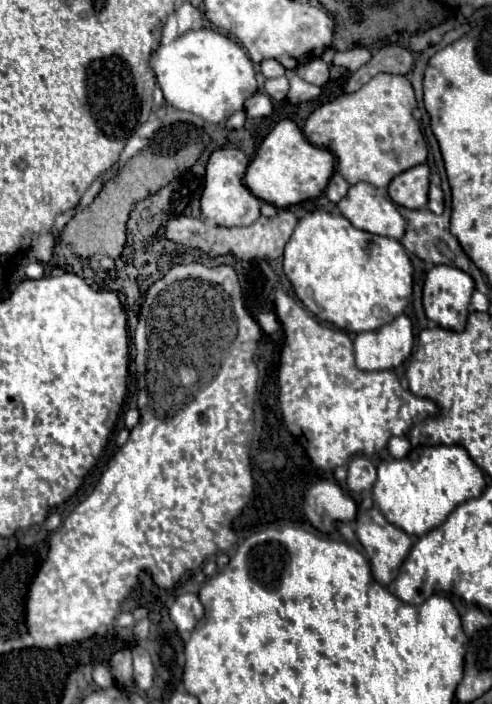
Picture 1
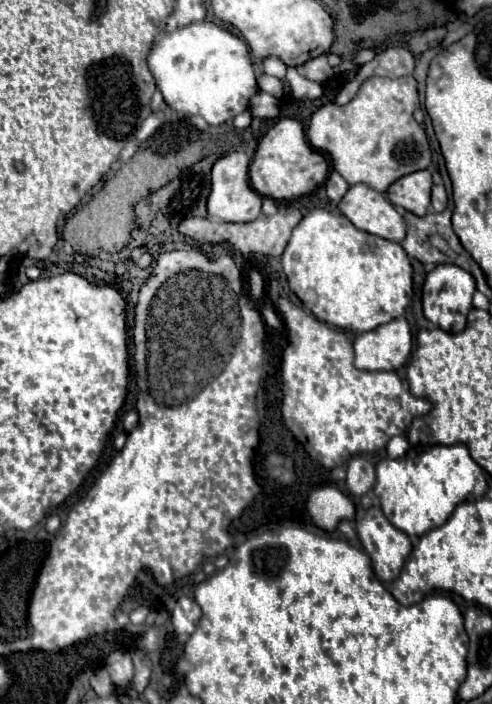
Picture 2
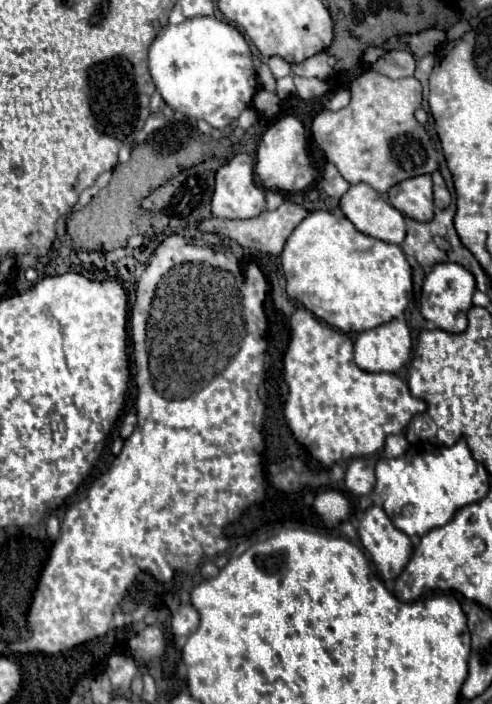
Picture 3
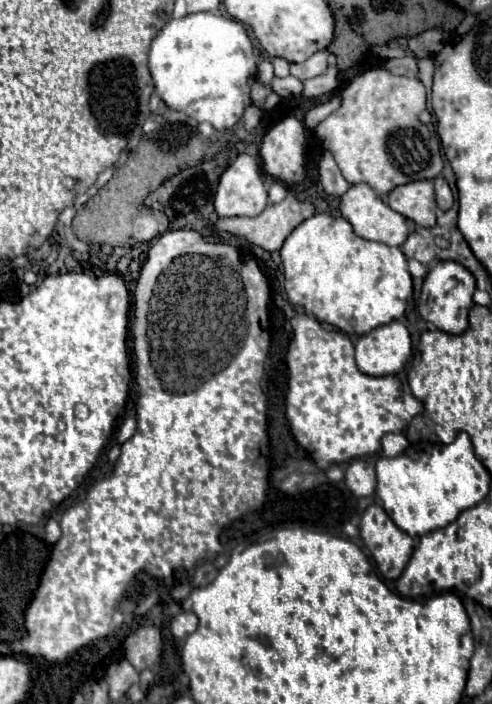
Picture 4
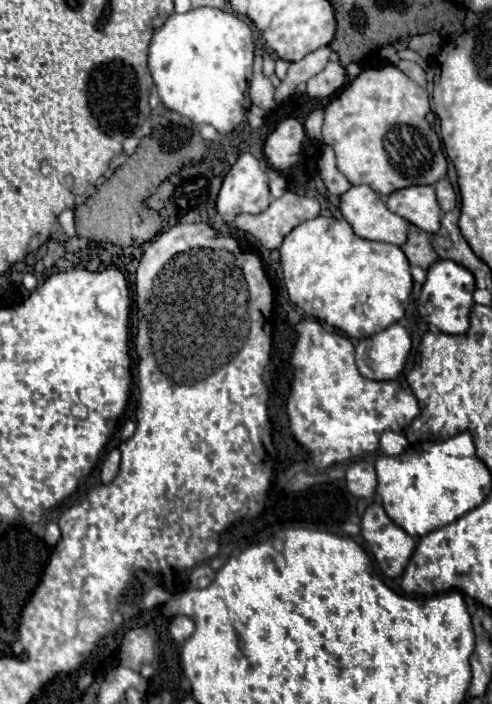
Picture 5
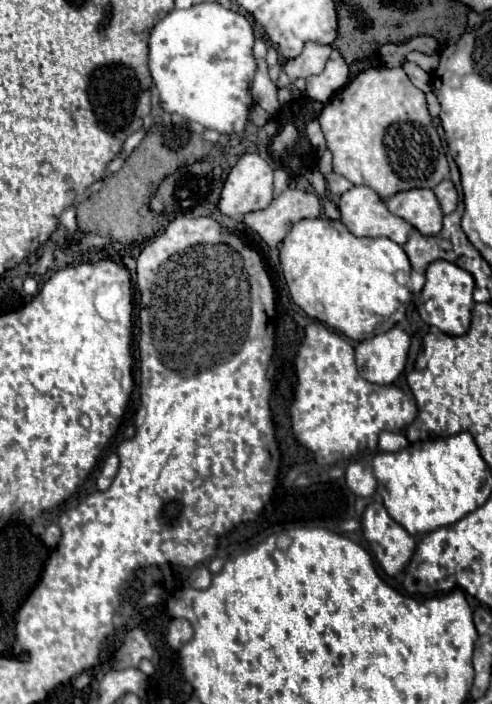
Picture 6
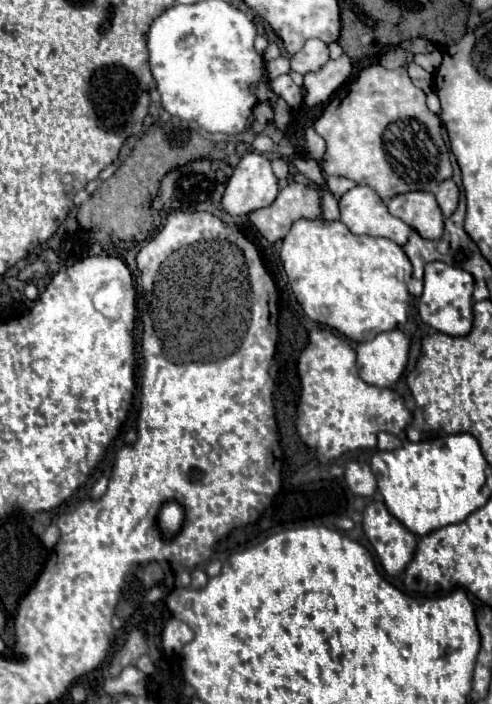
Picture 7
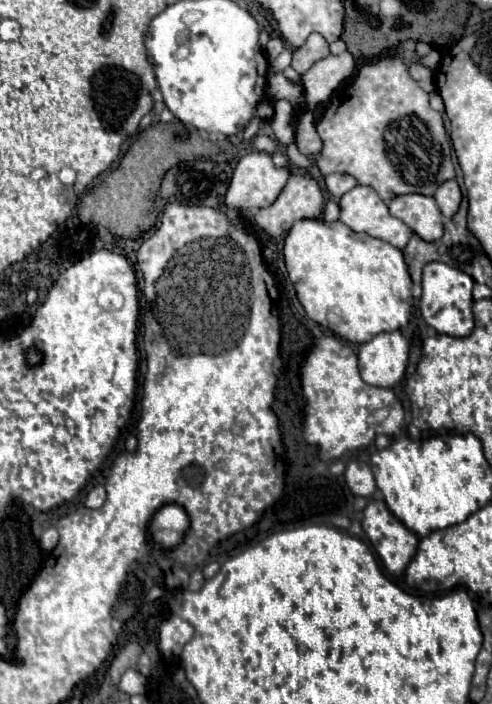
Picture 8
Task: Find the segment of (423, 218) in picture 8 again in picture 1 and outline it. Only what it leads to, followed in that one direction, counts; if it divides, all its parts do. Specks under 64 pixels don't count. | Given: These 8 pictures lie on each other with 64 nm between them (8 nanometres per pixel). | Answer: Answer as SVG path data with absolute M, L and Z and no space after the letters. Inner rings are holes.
M420 164L392 178L388 186L388 194L392 202L404 208L420 210L428 202L428 184L430 184L430 170L426 164Z

